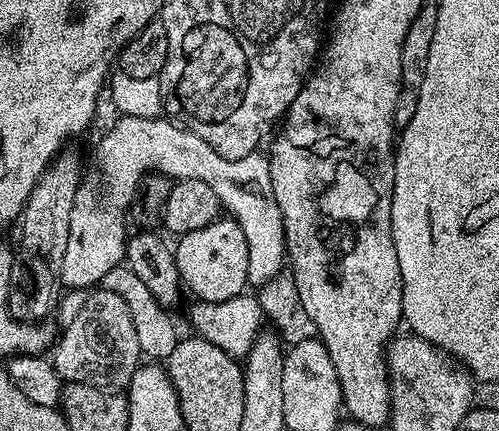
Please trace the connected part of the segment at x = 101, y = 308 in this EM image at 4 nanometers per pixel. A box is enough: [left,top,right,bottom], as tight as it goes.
[50,287,142,387]

